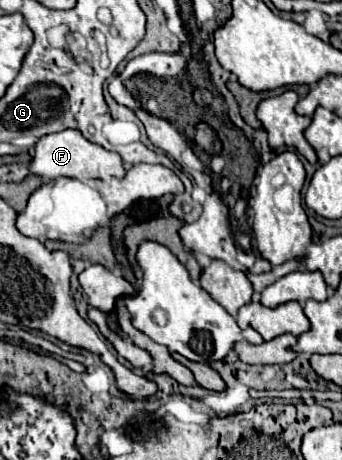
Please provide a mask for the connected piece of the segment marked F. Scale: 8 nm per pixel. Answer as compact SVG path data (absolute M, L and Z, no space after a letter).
M65 129L59 133L43 135L35 145L35 157L29 165L29 171L43 179L73 177L73 179L105 179L105 181L109 181L109 179L125 177L121 155L107 151L97 143L91 143L77 129Z

